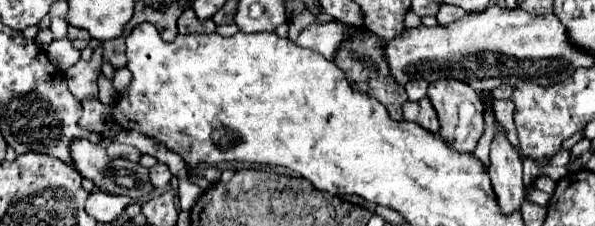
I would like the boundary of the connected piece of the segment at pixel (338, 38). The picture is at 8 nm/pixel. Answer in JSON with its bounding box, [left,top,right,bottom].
[296,21,372,61]

